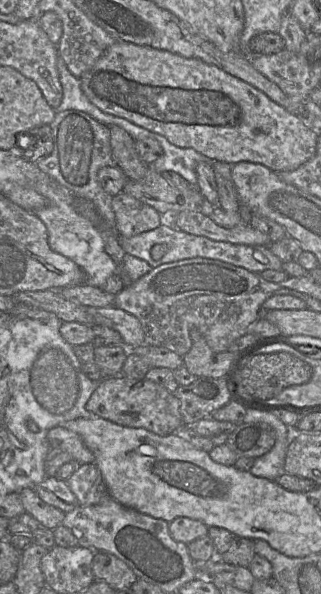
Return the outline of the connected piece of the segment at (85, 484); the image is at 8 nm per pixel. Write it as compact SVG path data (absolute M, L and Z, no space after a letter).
M95 463L79 464L65 482L77 497L80 506L97 505L112 499Z

